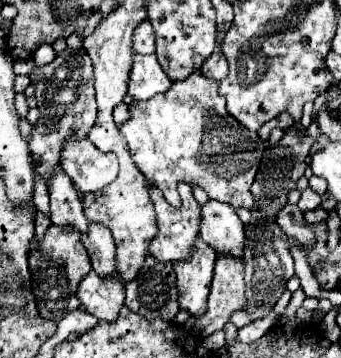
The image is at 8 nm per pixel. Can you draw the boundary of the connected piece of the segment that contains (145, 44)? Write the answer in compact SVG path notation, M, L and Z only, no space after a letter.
M148 20L140 22L134 30L134 50L142 54L152 54L154 52L154 30Z

